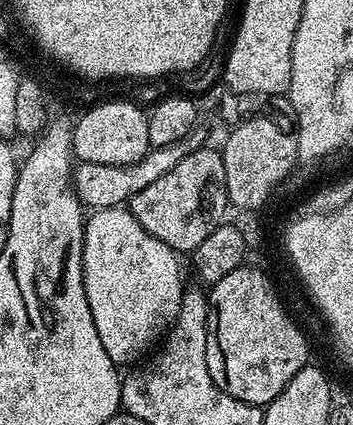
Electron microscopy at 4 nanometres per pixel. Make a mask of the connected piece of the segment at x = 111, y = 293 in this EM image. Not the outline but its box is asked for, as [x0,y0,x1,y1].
[83,207,185,366]

